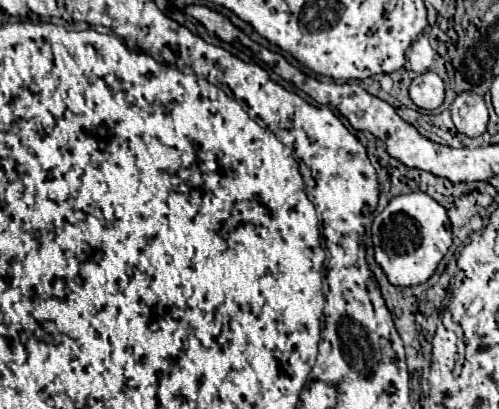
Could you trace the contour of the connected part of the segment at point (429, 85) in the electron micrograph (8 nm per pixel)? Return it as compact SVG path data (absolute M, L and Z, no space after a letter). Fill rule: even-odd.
M436 72L420 74L410 84L410 98L422 110L436 110L444 100L444 82Z

